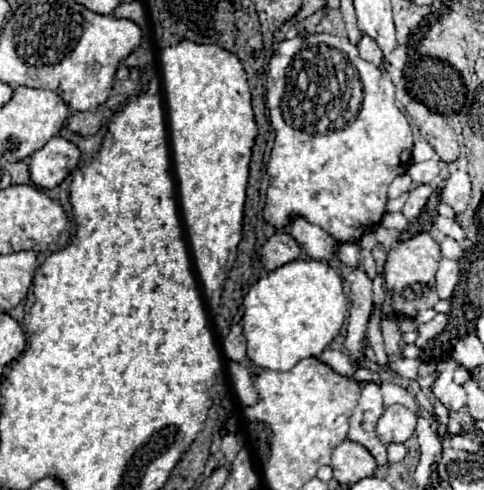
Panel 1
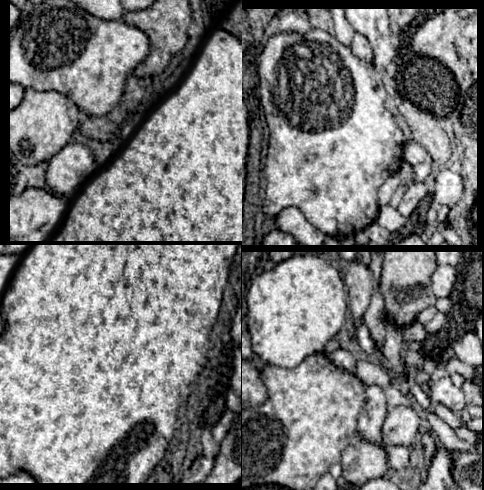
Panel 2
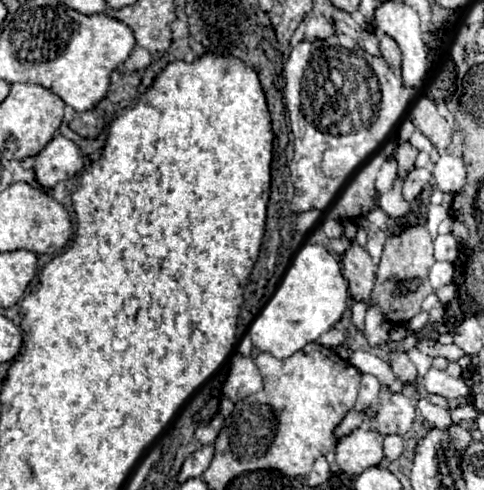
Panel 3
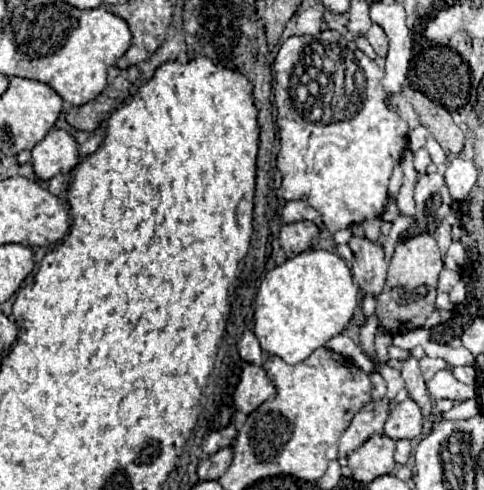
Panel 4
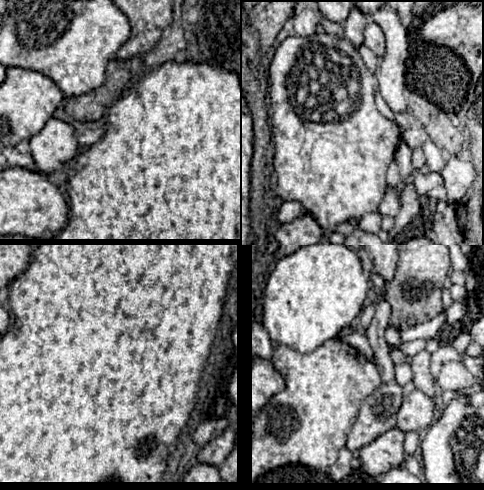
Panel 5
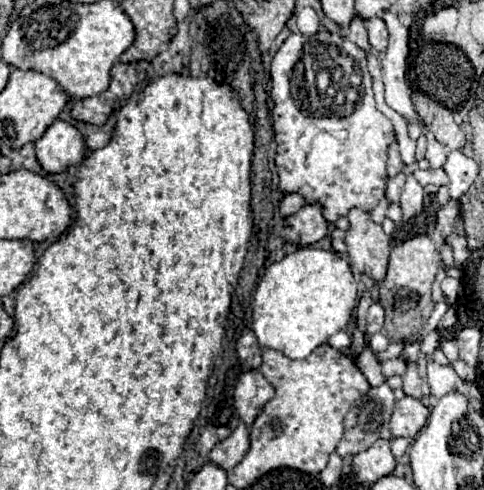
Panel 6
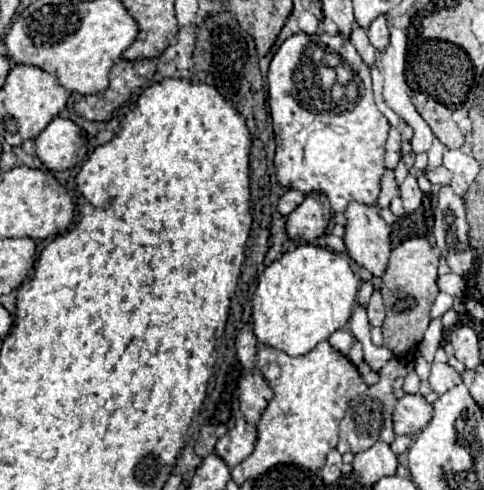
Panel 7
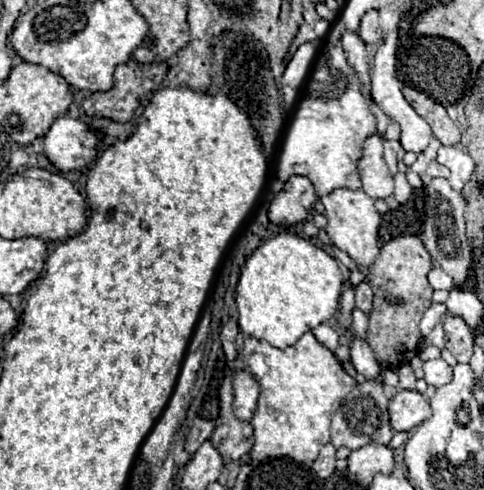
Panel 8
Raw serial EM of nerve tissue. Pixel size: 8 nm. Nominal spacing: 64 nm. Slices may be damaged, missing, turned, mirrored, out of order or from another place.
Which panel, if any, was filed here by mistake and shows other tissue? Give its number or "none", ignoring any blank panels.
none

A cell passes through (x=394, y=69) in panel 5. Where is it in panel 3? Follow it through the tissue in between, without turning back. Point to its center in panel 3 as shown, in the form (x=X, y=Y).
(x=394, y=18)

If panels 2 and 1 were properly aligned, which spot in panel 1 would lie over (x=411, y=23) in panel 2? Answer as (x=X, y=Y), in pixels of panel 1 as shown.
(x=420, y=22)

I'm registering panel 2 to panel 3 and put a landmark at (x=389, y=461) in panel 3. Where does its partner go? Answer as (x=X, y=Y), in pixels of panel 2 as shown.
(x=394, y=472)

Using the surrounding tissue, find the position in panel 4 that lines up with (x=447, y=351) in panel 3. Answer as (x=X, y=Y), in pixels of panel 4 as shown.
(x=455, y=356)

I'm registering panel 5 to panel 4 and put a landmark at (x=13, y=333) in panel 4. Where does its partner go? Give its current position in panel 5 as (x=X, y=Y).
(x=8, y=325)

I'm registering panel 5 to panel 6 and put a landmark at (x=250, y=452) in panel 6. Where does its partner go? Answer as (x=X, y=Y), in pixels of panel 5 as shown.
(x=260, y=444)

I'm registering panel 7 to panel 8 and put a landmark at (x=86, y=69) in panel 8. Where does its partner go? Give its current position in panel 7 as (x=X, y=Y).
(x=82, y=67)

